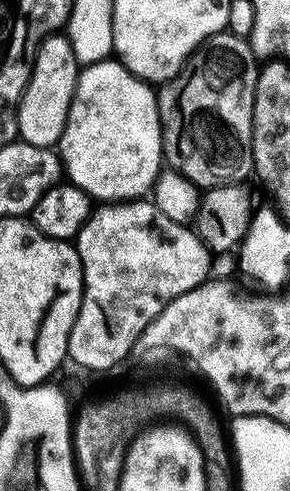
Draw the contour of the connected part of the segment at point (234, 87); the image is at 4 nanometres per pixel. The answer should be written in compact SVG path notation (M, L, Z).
M222 33L213 35L207 42L198 47L189 57L189 62L181 68L181 72L168 83L164 84L157 91L157 108L161 118L161 150L163 159L172 170L177 171L184 178L187 178L198 189L208 189L211 187L226 187L236 183L244 184L248 175L254 174L253 169L253 102L257 92L257 76L259 74L259 60L249 47L248 39L240 39L238 35Z

